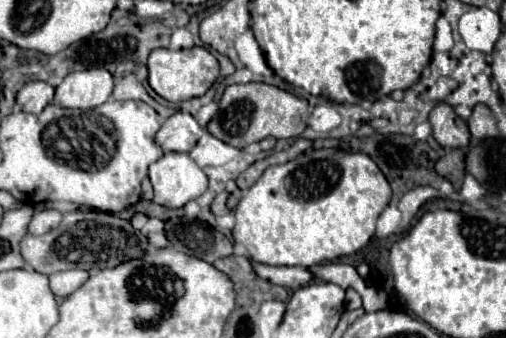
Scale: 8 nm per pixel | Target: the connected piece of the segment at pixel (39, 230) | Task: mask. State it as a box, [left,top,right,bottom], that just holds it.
[28,209,62,235]

